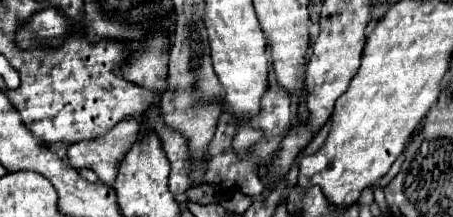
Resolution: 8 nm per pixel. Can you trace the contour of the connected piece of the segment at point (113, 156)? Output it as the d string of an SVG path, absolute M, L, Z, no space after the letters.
M126 118L118 122L106 136L76 142L68 148L68 162L72 168L82 170L90 168L98 174L98 178L112 186L118 174L118 166L136 142L140 122L136 118Z

